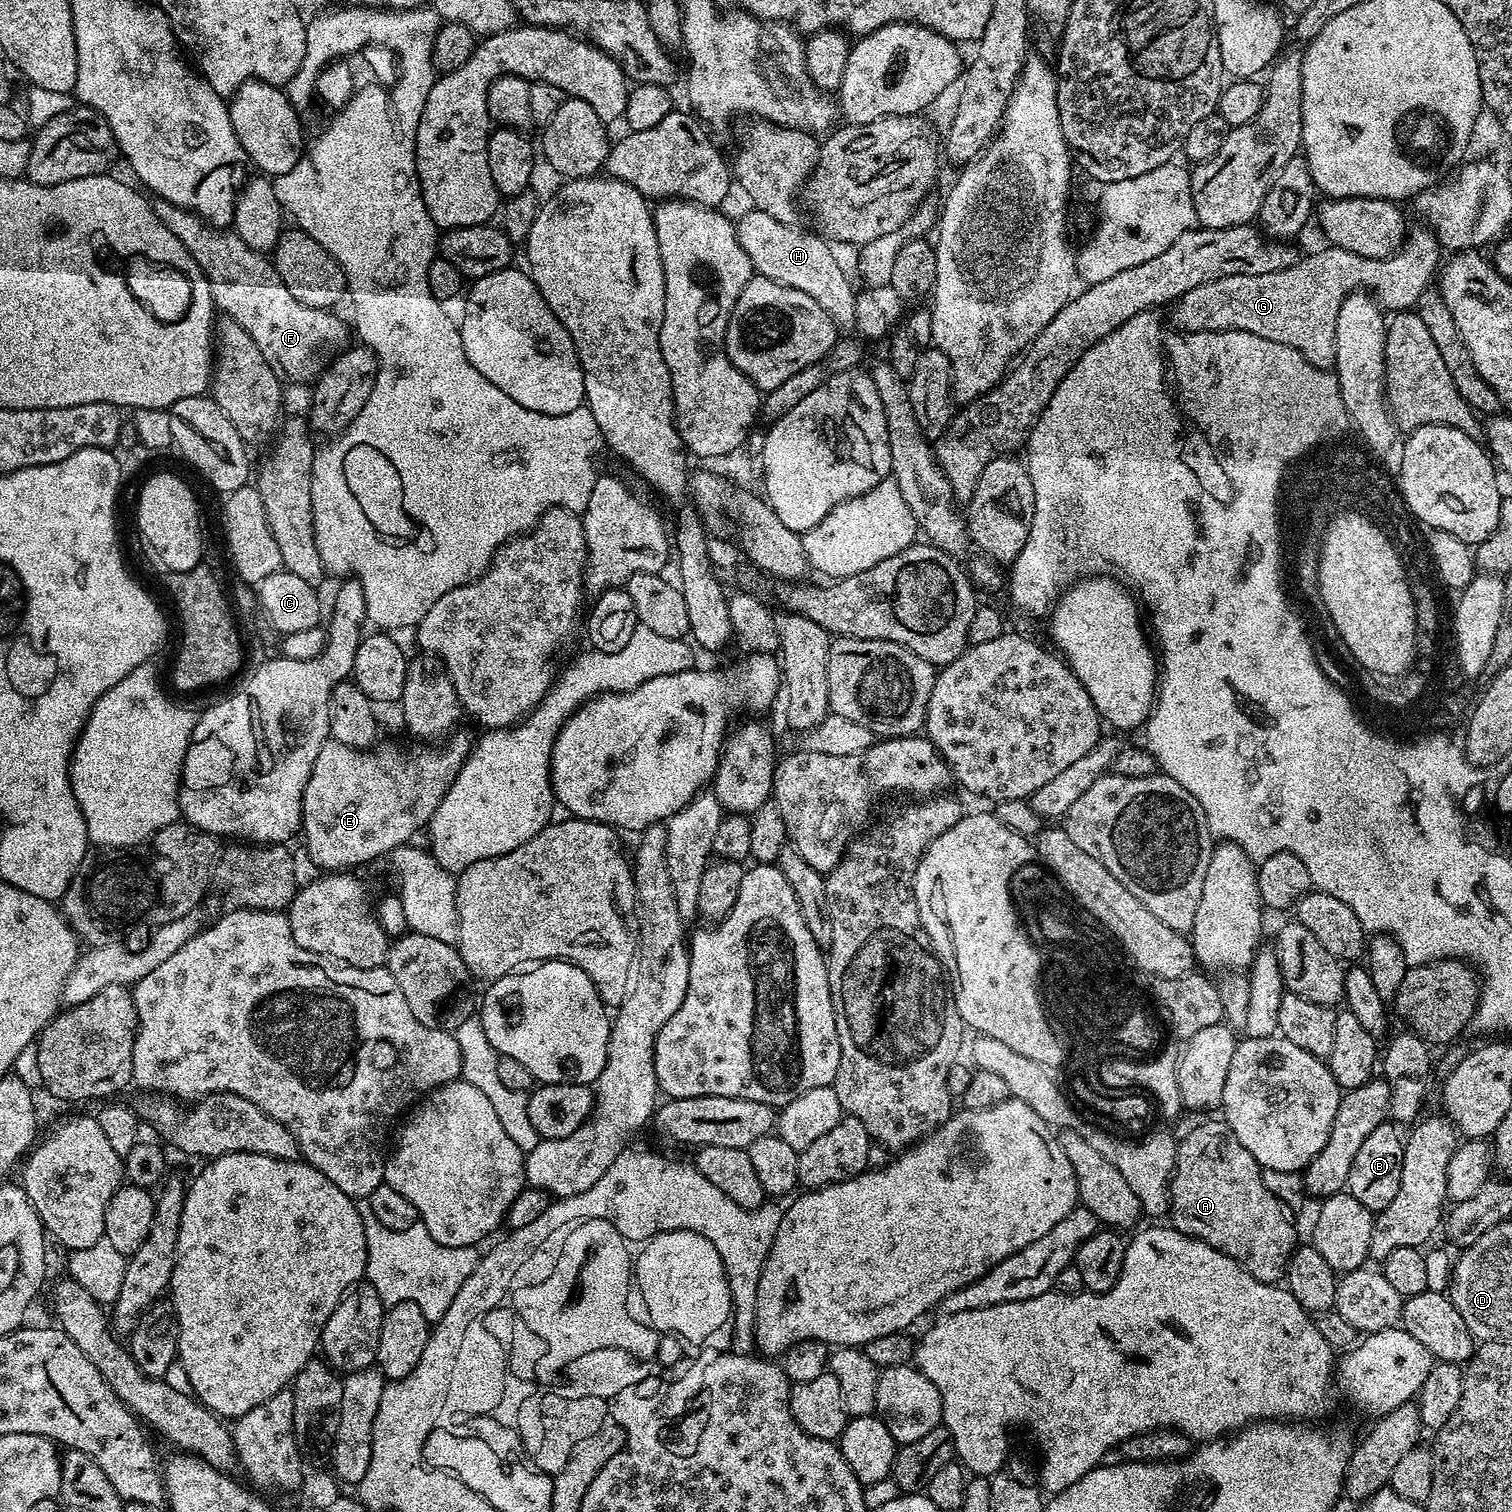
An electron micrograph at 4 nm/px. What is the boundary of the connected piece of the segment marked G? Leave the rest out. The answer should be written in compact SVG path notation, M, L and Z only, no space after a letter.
M1427 231L1415 232L1405 239L1395 256L1385 260L1362 258L1362 254L1350 254L1350 250L1324 246L1321 252L1301 255L1295 264L1286 266L1286 270L1274 270L1270 274L1234 274L1230 278L1206 282L1175 301L1171 323L1181 332L1242 330L1258 334L1258 338L1270 338L1270 342L1282 342L1282 346L1298 350L1302 358L1316 368L1331 369L1336 363L1336 315L1351 292L1367 290L1385 313L1395 314L1415 309L1418 298L1422 298L1424 291L1433 283L1434 273L1441 263L1442 245L1435 235Z

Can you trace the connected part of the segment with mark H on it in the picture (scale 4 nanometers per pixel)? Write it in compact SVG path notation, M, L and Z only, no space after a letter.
M748 210L741 220L735 221L738 242L742 242L742 250L746 250L746 258L750 258L755 275L765 276L779 284L788 284L794 290L802 290L802 294L810 294L826 314L841 329L852 328L854 322L854 302L857 289L852 289L844 268L838 257L832 253L833 245L815 231L803 232L796 224L778 222L778 218L770 218L770 214Z

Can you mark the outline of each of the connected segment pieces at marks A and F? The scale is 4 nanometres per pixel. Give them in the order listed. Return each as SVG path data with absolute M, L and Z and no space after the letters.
M1223 1119L1208 1120L1205 1124L1200 1124L1197 1128L1192 1128L1185 1134L1176 1145L1176 1170L1172 1174L1170 1181L1170 1217L1171 1223L1180 1232L1186 1232L1190 1236L1198 1237L1202 1242L1206 1242L1210 1246L1214 1246L1214 1250L1218 1250L1222 1254L1226 1254L1229 1260L1237 1260L1240 1267L1244 1268L1254 1278L1258 1278L1264 1284L1279 1285L1285 1279L1288 1263L1292 1261L1292 1253L1298 1247L1298 1239L1296 1240L1296 1228L1292 1225L1292 1220L1288 1217L1288 1212L1284 1209L1284 1204L1268 1189L1268 1184L1264 1181L1265 1173L1262 1171L1260 1163L1250 1154L1250 1150L1246 1150L1246 1146L1242 1146L1242 1142L1238 1142L1238 1138L1234 1138L1234 1134L1230 1130L1230 1126L1224 1123Z
M159 198L152 200L152 209L162 226L190 250L202 274L206 274L217 309L227 319L238 322L238 326L254 338L254 346L262 350L262 358L266 358L276 376L296 384L315 381L330 357L349 343L349 325L347 328L335 316L335 311L311 308L298 302L298 298L286 290L286 282L282 282L275 263L265 253L250 250L234 230L221 230L197 213L187 212Z

